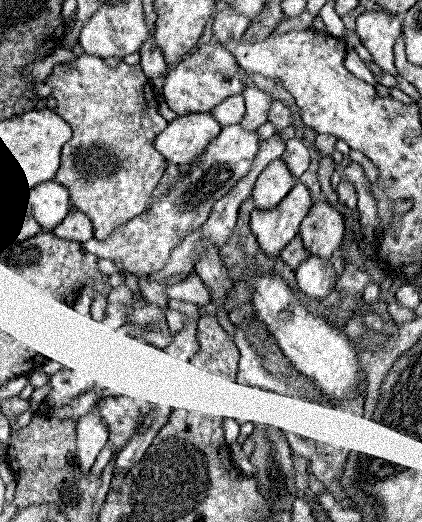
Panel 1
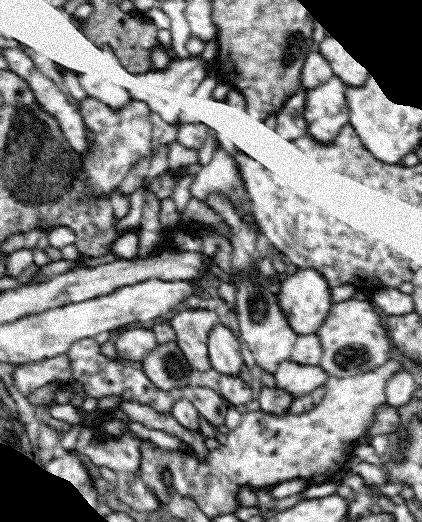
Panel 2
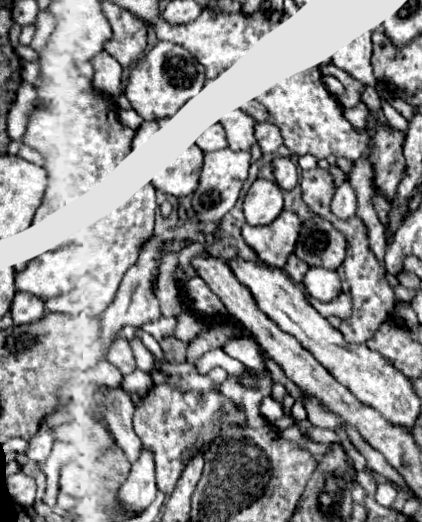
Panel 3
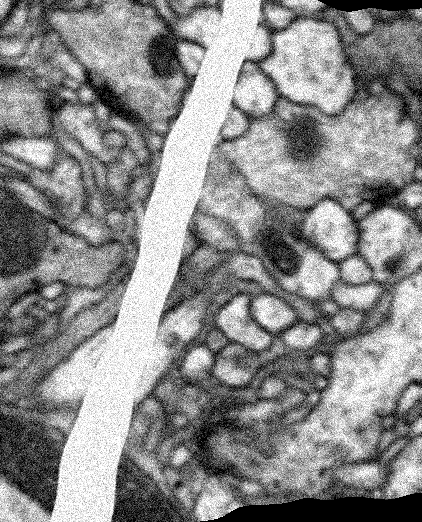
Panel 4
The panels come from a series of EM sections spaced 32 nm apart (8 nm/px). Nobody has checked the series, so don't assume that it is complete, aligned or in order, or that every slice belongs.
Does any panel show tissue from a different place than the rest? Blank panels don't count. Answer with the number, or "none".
none

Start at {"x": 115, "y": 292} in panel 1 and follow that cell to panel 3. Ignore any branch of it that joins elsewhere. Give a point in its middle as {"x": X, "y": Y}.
{"x": 145, "y": 359}

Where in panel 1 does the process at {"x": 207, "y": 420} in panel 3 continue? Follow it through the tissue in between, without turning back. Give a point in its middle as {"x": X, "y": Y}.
{"x": 123, "y": 415}

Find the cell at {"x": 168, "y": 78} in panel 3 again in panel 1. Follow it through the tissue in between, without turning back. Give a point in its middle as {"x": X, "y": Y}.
{"x": 202, "y": 80}

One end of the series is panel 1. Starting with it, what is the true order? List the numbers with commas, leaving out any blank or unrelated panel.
1, 4, 2, 3

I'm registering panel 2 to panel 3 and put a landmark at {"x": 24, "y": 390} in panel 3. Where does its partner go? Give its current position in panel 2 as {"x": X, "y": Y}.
{"x": 254, "y": 22}

